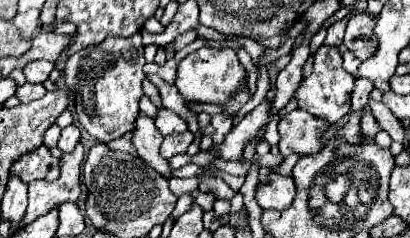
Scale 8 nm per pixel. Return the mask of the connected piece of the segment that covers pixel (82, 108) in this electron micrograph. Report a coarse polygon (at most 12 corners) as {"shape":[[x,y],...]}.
{"shape":[[143,43],[73,53],[65,87],[81,127],[101,143],[133,131]]}

